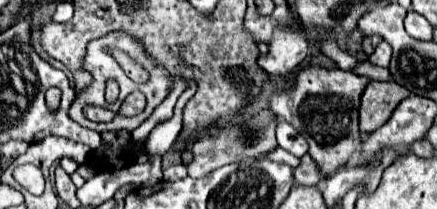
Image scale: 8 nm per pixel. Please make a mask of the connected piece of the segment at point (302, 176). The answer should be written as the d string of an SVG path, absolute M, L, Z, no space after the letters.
M308 154L302 158L302 164L293 173L294 178L296 178L296 184L300 184L300 186L316 186L322 180L326 180L326 174L322 174L318 170L316 162Z

